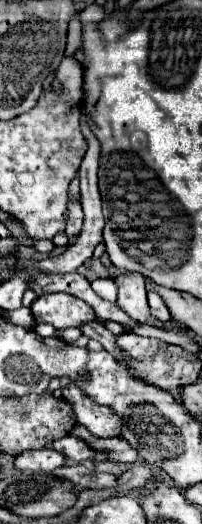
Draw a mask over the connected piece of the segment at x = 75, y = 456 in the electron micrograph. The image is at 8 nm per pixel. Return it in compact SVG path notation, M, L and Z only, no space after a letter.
M72 434L60 438L60 440L54 440L54 448L58 452L62 452L64 456L68 456L70 460L74 462L84 462L84 460L96 460L96 462L106 462L106 454L100 454L96 450L92 450L82 438L76 438Z

